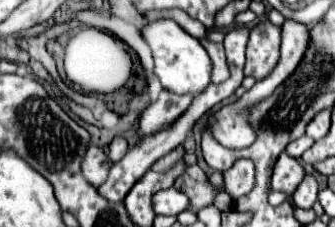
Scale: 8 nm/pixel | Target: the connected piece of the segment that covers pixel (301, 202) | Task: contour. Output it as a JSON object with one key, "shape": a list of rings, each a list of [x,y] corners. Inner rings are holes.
{"shape":[[[305,175],[303,181],[301,181],[301,185],[297,187],[297,191],[293,193],[295,205],[303,207],[303,209],[313,207],[313,203],[317,201],[317,191],[319,191],[319,185],[317,185],[315,175]]]}

